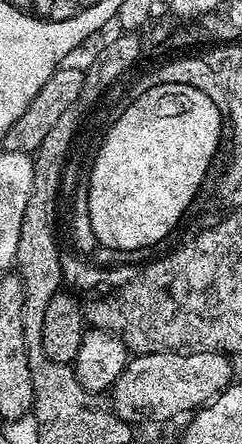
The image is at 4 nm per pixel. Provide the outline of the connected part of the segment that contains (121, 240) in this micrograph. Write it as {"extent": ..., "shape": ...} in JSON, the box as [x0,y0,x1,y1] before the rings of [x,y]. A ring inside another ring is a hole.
{"extent":[88,84,226,250],"shape":[[[158,84],[142,93],[116,121],[103,134],[100,147],[96,150],[95,159],[91,170],[88,171],[88,207],[90,215],[90,228],[94,231],[97,244],[101,247],[109,247],[114,250],[142,249],[143,247],[155,248],[155,243],[160,243],[180,223],[180,218],[188,211],[188,206],[196,199],[200,186],[205,186],[209,178],[208,170],[212,167],[212,158],[220,147],[220,134],[226,131],[226,119],[222,114],[220,106],[200,89],[186,84]]]}

